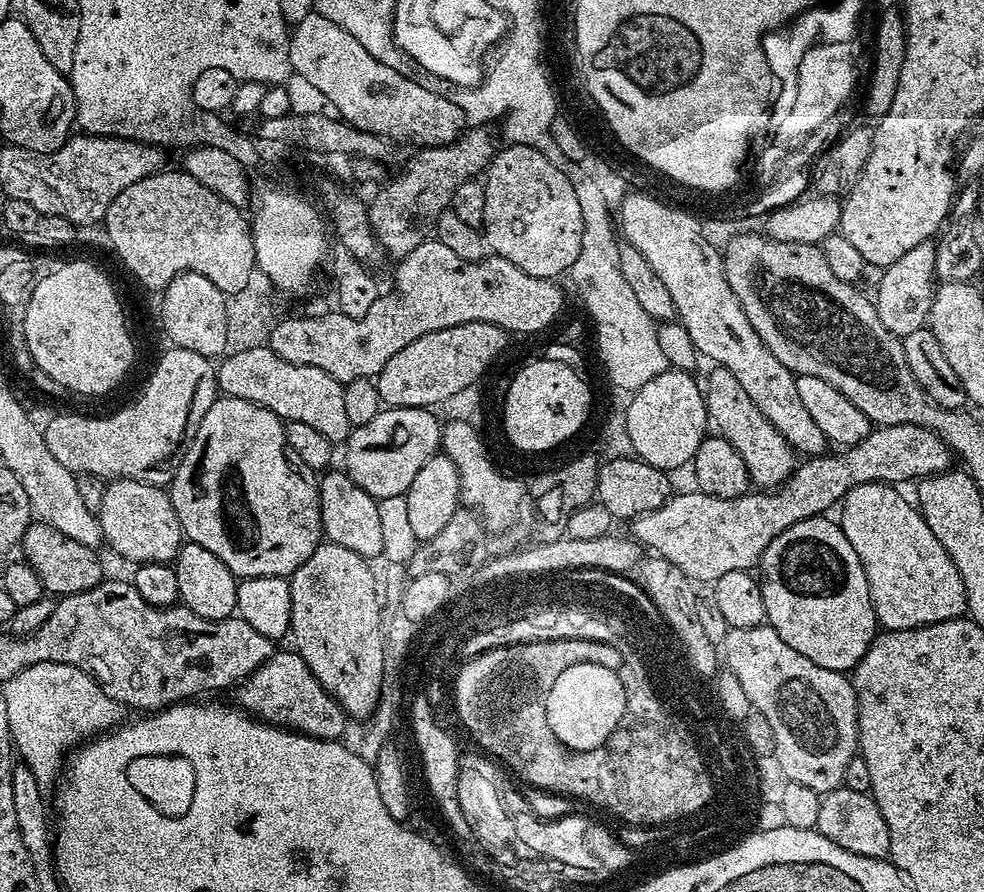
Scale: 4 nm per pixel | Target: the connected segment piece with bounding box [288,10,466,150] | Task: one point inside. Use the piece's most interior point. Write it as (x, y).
(368, 95)

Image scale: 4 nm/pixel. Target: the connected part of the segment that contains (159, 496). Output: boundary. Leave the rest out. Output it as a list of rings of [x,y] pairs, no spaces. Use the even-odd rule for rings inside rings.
[[[112,478],[100,496],[98,519],[106,544],[124,560],[138,564],[166,564],[180,553],[182,533],[172,497],[161,485]]]

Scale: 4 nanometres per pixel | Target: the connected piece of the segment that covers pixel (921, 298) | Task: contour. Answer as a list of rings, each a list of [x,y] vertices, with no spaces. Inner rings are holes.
[[[932,240],[918,243],[909,253],[902,254],[897,262],[885,268],[882,281],[874,289],[874,303],[878,318],[895,336],[909,336],[915,330],[925,327],[929,310],[932,309],[934,283],[936,278],[936,244]]]

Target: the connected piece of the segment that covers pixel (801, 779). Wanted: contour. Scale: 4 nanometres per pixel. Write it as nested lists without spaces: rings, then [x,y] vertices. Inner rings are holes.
[[[767,623],[749,628],[729,628],[722,645],[722,660],[746,690],[751,707],[762,713],[774,729],[774,761],[780,767],[783,779],[798,786],[810,786],[810,790],[821,794],[841,787],[860,743],[858,702],[851,679],[843,672],[826,670],[826,666],[818,666],[810,662],[810,658],[802,658],[802,654],[786,646],[786,642],[782,642]]]

